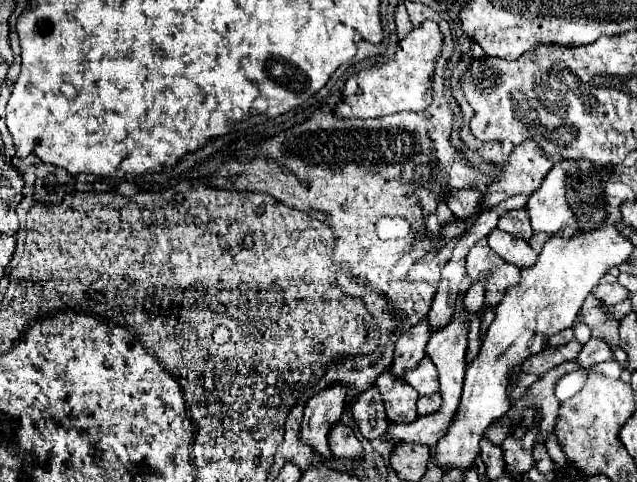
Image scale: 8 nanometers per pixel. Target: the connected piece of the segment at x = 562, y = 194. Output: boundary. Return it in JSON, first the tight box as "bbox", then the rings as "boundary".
{"bbox":[526,163,572,233],"boundary":[[[556,163],[544,177],[542,185],[530,195],[526,211],[534,233],[558,233],[566,227],[572,211],[566,203],[566,171]]]}

